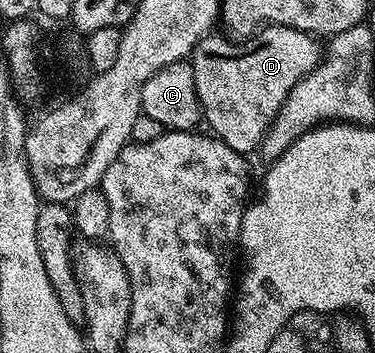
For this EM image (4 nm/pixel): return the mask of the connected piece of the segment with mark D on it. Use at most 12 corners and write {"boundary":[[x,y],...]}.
{"boundary":[[282,24],[207,35],[191,63],[208,131],[256,153],[323,44]]}

